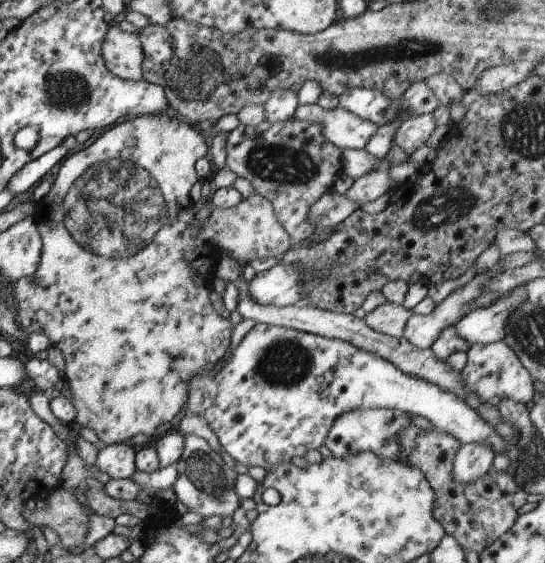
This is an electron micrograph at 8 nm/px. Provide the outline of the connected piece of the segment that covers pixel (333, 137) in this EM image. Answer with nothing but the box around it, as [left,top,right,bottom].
[293,105,379,150]

